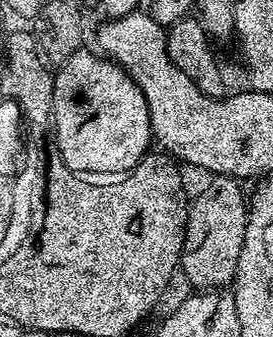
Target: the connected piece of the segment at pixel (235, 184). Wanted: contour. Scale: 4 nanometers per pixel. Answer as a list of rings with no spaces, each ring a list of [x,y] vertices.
[[[215,175],[199,191],[199,196],[190,200],[187,208],[187,228],[183,238],[183,258],[181,275],[195,289],[223,289],[234,284],[237,273],[237,261],[241,257],[241,245],[245,241],[245,225],[249,199],[243,195],[244,184],[234,175]]]

